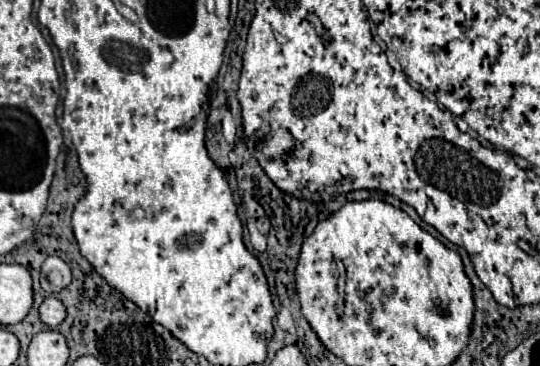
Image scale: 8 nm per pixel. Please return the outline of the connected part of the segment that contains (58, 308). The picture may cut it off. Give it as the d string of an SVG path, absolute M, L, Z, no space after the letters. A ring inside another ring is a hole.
M47 297L39 307L39 319L49 327L57 327L59 323L63 323L65 315L67 311L57 297Z

